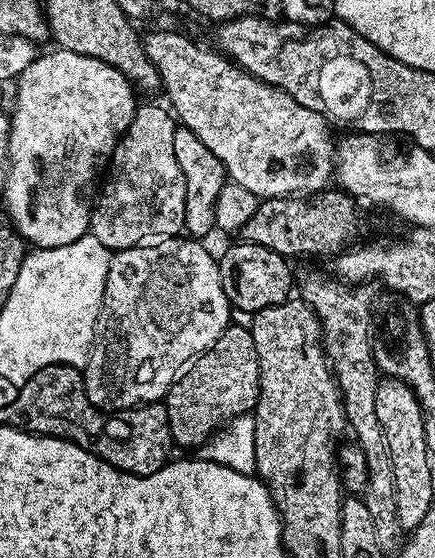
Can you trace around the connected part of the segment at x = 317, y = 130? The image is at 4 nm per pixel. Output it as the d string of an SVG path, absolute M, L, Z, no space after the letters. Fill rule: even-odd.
M154 28L149 35L144 35L145 55L149 57L153 67L161 73L163 90L164 93L169 93L170 103L168 102L168 105L171 107L176 121L180 125L186 126L191 132L195 132L195 136L199 136L199 140L203 140L203 144L207 144L207 148L211 148L211 152L215 152L215 156L219 156L219 160L225 166L228 181L235 184L243 184L243 188L247 188L247 192L254 194L258 200L287 197L289 195L310 196L316 194L317 191L326 189L334 181L335 137L333 138L332 132L329 131L329 126L331 127L330 119L319 112L311 112L311 108L303 108L303 104L296 102L287 92L277 89L275 86L268 86L265 82L258 80L253 74L248 74L246 70L242 70L240 66L227 58L225 54L218 52L216 49L213 49L214 51L208 50L207 47L200 46L197 42L192 42L187 35L177 33L176 29L163 30Z

